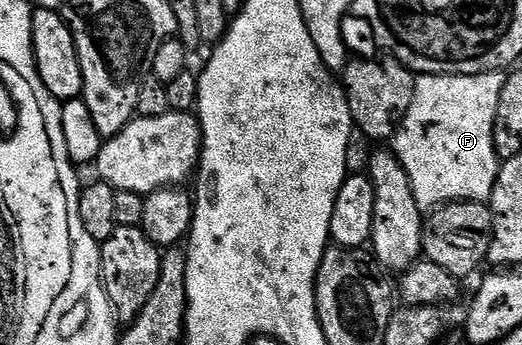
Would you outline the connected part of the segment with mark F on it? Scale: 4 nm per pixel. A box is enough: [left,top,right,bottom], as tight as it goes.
[391,71,505,210]

